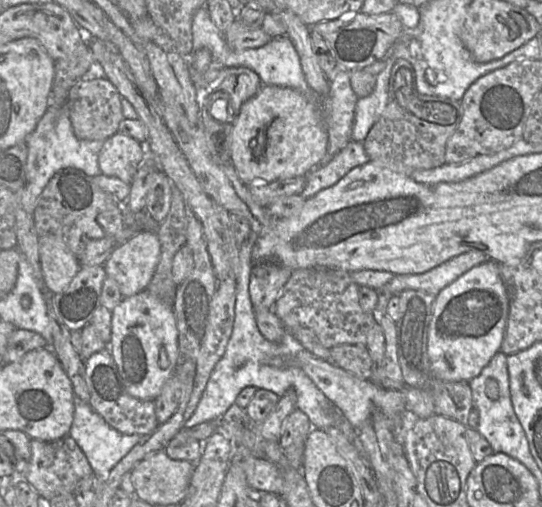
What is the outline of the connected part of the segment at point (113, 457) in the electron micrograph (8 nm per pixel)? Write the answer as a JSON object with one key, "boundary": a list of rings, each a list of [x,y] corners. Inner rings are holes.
{"boundary":[[[75,397],[74,418],[68,436],[72,437],[89,461],[94,477],[105,480],[111,470],[141,441],[142,435],[123,434],[110,426],[88,402]]]}

